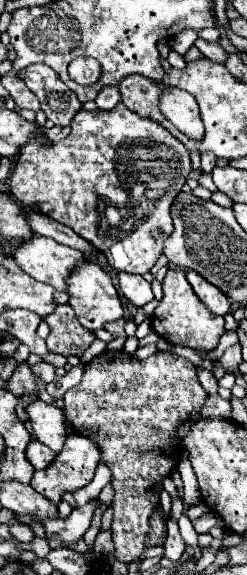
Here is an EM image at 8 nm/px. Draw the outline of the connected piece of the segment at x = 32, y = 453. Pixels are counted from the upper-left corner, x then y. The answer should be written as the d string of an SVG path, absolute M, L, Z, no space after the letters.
M33 440L29 446L27 446L27 452L25 452L27 460L33 464L35 470L43 470L47 468L53 460L55 460L55 452L43 444L39 444L37 440Z

